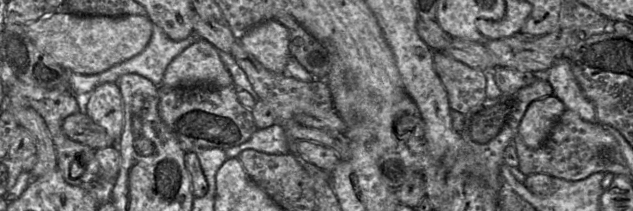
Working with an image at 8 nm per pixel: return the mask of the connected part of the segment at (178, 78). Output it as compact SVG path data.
M200 38L169 63L162 84L169 87L227 87L233 86L233 79L224 66L219 51Z

